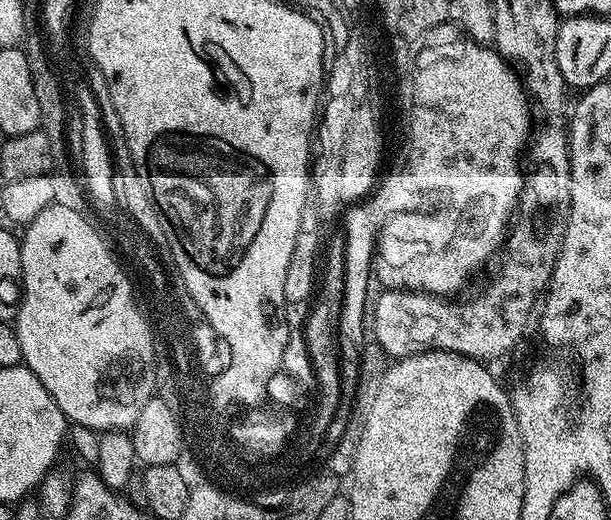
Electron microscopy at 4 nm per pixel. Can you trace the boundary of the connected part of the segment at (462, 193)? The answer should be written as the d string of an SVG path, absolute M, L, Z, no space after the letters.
M441 28L432 35L426 48L424 60L421 60L420 76L417 78L416 105L413 126L413 145L415 146L415 158L420 161L421 167L430 178L439 178L445 184L445 188L451 192L451 204L447 211L441 214L438 210L431 212L394 212L381 225L377 234L377 251L373 258L373 272L375 280L382 285L382 289L404 288L407 292L429 292L433 296L445 296L446 294L457 294L461 287L488 262L494 259L495 253L504 245L505 238L517 211L517 199L521 193L521 182L523 179L523 153L531 139L531 104L526 95L521 94L517 100L517 128L509 129L509 71L511 65L498 54L496 47L487 44L477 44L470 36L465 35L460 28Z

